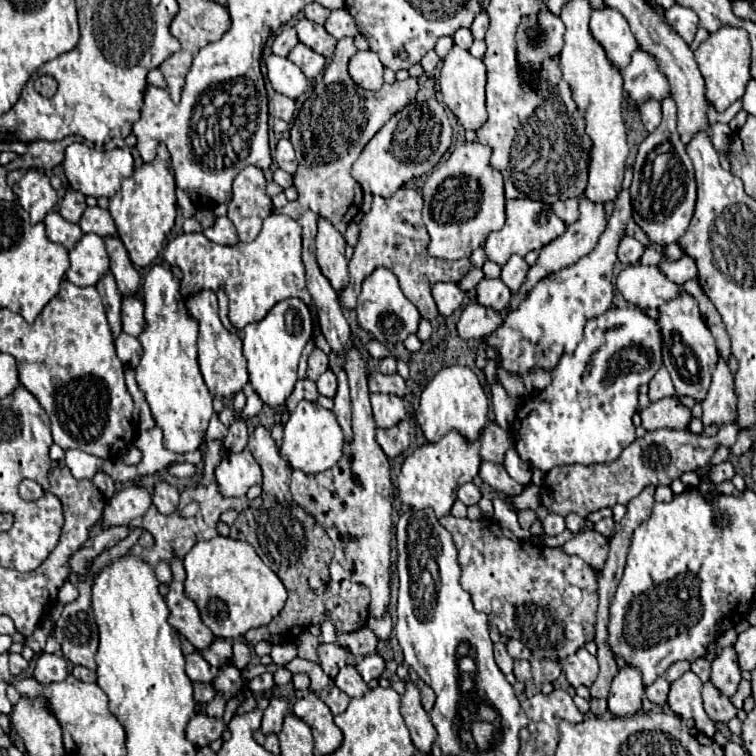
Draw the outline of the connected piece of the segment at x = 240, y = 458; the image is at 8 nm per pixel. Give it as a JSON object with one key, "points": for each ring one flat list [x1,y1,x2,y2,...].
{"points":[[245,448,239,454,227,454,215,470,221,496,245,496,247,490,261,482,261,468]]}

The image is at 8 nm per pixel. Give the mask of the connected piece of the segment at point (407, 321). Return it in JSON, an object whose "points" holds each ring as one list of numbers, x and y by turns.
{"points":[[377,268,375,272,371,272,365,278,355,312,357,312,359,326,365,332,369,332,375,340,379,340,381,344,387,344,387,346,403,342,409,334,415,334,419,320,421,320,417,308,401,292,397,276,387,268]]}

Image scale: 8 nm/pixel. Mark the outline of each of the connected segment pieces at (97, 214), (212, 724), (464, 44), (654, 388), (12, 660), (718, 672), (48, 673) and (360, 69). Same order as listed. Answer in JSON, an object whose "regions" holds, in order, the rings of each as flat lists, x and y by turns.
{"regions":[[[93,206,93,208,87,208,83,212,83,218,79,222,81,230,87,234,87,232,93,232,97,236,107,236,107,234,113,234,117,236,117,228,115,228,115,222,109,214,109,210,103,210,99,206]],[[199,712,197,716,193,716,185,728,187,740,191,740,191,744,195,744,197,748,203,748,209,742,217,740,221,732,223,732,223,722,209,718,205,712]],[[461,28,461,30,457,30,455,36,453,36,453,40,455,40,455,44,457,44,459,48,465,48,465,50,467,50,467,48,473,44,471,30,469,30,469,28]],[[661,366,657,370,657,374,653,376,653,380,649,382,649,398,651,398,651,402,655,402,655,400,667,398,667,396,675,396,675,390,673,390,669,372,665,370,665,366]],[[9,654,9,666,15,676,19,676,23,670,27,670,27,660,21,654]],[[725,646,721,654,713,660,713,672,711,672,711,682,725,694,733,696,737,690,737,684,741,682,741,668,735,656,733,646]],[[41,654,41,658,37,660,37,668,33,678,39,684,53,684,53,682,63,682,67,678,69,670,67,670,67,660,55,654]],[[373,50,357,52,349,62,349,74,365,90,379,90,383,86,383,64]]]}

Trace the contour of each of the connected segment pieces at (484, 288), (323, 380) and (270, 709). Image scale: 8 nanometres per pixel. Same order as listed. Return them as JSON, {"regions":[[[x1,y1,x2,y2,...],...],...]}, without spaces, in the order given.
{"regions":[[[483,278,475,286,473,302,483,304,487,308,495,308,497,312,505,312,505,308,509,306,509,298,511,290,499,278]],[[327,370,319,380,317,380,317,390,321,396,327,396,327,398,333,398,335,392,337,392,337,378,333,374,333,370]],[[273,698,267,706,267,710,263,712,263,722,261,722,261,730,263,734,279,734,283,728,283,720,285,716,291,714,289,702,285,698]]]}

